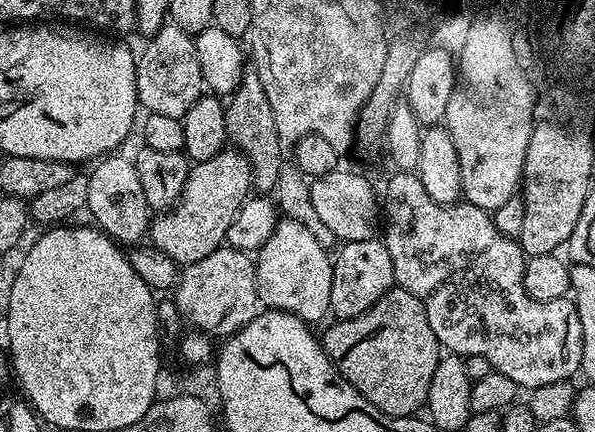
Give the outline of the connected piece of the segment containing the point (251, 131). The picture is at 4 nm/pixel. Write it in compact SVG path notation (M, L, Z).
M254 67L244 68L241 83L235 88L234 93L230 94L226 102L225 131L228 142L243 153L251 165L252 186L260 194L270 194L283 170L285 149L279 144L277 123L273 123L273 107L269 107L265 87L261 87L261 79L257 79L257 71Z

